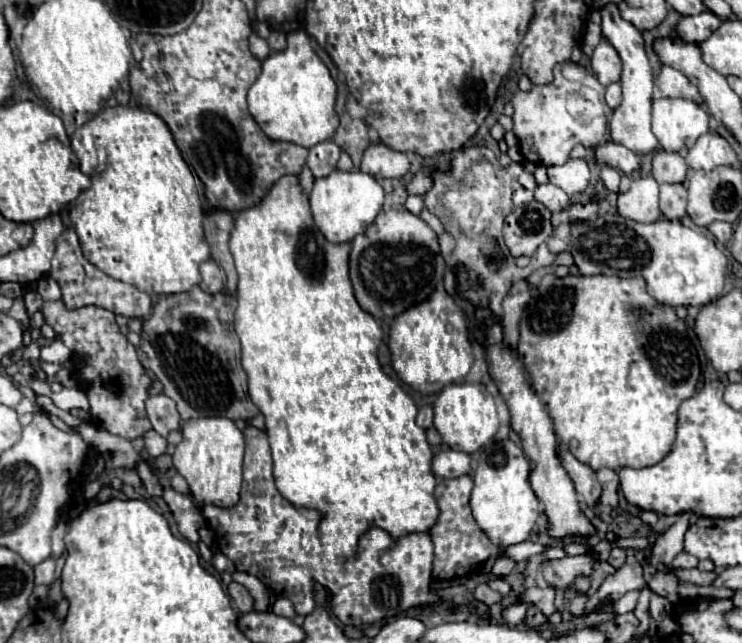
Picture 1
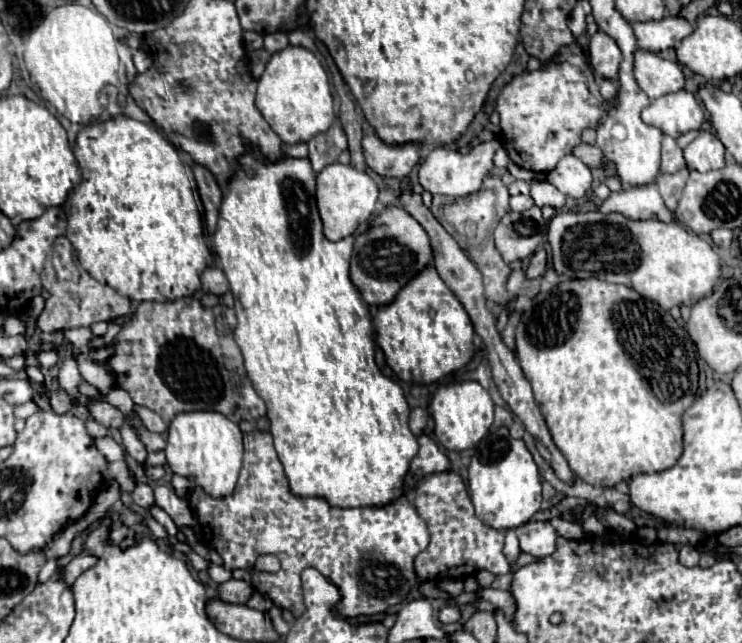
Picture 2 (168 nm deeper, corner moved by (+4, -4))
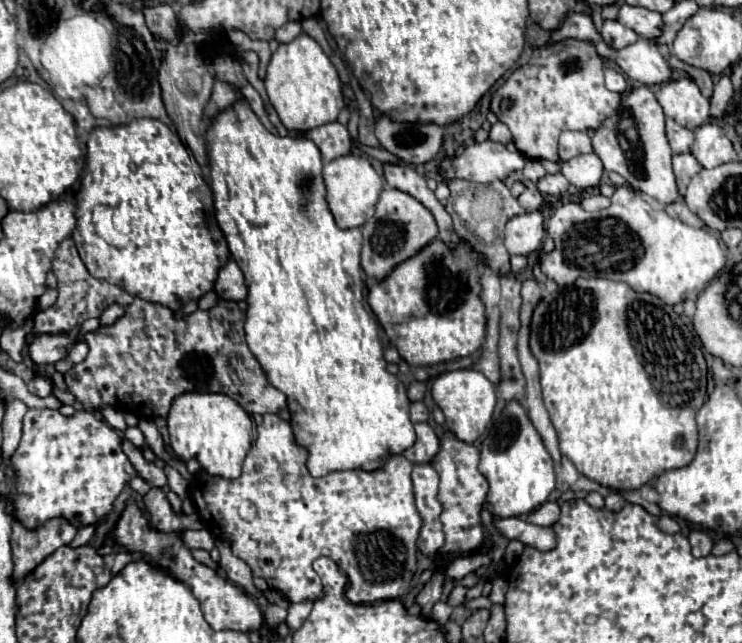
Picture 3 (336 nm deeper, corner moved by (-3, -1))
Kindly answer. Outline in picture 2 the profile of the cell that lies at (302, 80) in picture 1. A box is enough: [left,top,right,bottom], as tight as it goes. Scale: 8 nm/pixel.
[256,46,336,144]

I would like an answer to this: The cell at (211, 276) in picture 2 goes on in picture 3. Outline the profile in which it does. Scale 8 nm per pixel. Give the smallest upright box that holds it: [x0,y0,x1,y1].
[215,259,247,301]

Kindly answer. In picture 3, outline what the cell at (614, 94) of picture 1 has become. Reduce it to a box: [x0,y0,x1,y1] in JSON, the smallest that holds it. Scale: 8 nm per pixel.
[605,67,627,93]

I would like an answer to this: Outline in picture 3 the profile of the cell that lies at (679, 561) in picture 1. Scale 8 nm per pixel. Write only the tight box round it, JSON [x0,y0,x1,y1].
[689,529,713,557]

